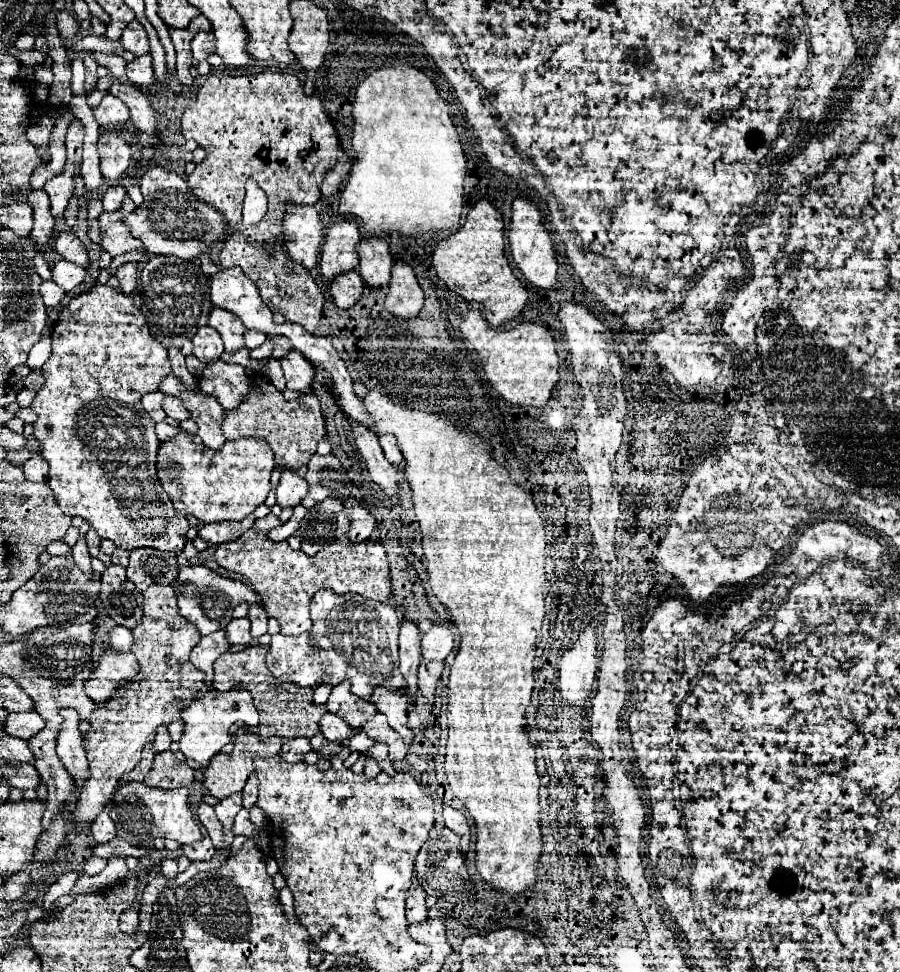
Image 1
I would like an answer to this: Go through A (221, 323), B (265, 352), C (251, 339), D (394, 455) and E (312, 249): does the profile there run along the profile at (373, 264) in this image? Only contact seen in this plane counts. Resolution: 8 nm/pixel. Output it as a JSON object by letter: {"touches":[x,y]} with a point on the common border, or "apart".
{"A":"apart","B":"apart","C":"apart","D":"apart","E":"apart"}

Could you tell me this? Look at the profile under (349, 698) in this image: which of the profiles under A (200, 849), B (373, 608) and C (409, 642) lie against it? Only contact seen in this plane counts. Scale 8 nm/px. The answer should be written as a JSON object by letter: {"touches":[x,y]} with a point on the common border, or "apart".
{"A":"apart","B":{"touches":[351,690]},"C":"apart"}

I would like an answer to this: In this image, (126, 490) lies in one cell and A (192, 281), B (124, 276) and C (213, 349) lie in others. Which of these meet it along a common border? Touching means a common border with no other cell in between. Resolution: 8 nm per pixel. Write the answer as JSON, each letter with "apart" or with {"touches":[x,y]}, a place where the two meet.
{"A":{"touches":[150,332]},"B":{"touches":[124,292]},"C":"apart"}

